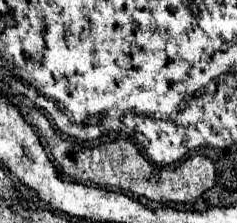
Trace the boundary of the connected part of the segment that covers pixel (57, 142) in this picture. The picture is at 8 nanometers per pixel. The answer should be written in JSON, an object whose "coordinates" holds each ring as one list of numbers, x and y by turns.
{"coordinates":[[38,108,28,112,28,122,34,124,40,136,44,136,54,160,60,164,64,174,76,182,88,183,112,191,132,192,154,202,194,202,216,182,216,168,212,160,206,156,190,156,184,162,180,162,176,168,174,166,158,168,156,164,148,162,141,151,128,140,116,140,90,148,72,142,68,138,62,138]]}

